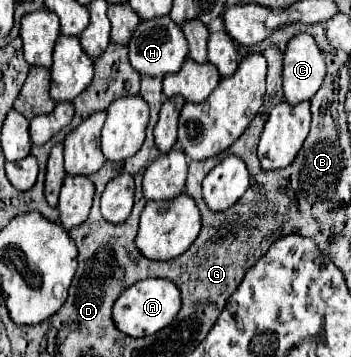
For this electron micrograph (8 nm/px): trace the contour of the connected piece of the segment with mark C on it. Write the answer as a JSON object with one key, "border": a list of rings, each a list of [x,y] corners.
{"border":[[[308,33],[294,35],[282,53],[282,89],[290,105],[310,99],[326,75],[324,53]]]}

